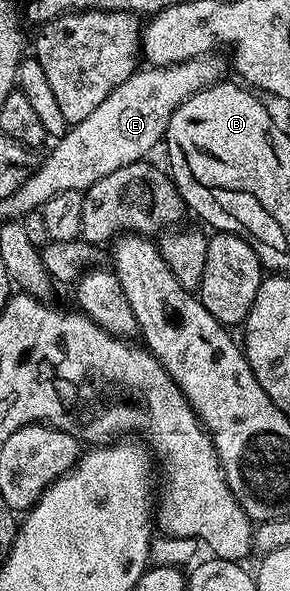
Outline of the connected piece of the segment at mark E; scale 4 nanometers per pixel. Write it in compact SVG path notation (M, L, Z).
M176 62L172 67L166 68L138 69L127 81L115 87L107 96L107 100L103 100L103 104L99 104L99 108L95 108L95 112L91 112L91 116L70 125L68 130L56 139L57 147L50 152L49 159L41 167L38 165L32 171L29 184L23 191L24 197L41 200L49 198L59 190L84 192L96 184L98 178L107 176L118 170L119 167L128 166L134 160L140 159L137 158L140 154L147 153L156 142L158 145L164 139L171 112L178 103L194 90L201 90L202 87L218 81L222 74L223 70L220 66L186 66L184 62Z

